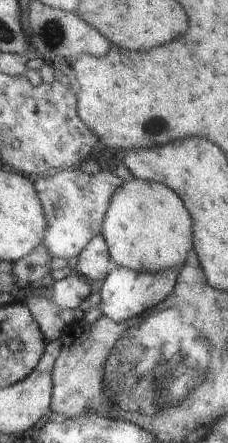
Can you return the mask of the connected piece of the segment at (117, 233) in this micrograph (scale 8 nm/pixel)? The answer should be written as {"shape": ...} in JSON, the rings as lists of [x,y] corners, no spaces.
{"shape":[[[138,178],[124,180],[113,193],[105,213],[101,234],[109,249],[113,266],[120,266],[139,272],[159,272],[170,268],[179,269],[192,249],[192,221],[178,195],[160,182],[149,182]]]}

